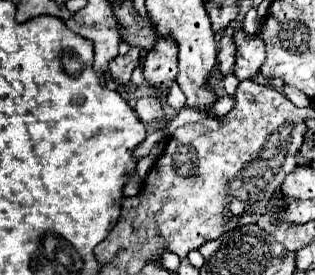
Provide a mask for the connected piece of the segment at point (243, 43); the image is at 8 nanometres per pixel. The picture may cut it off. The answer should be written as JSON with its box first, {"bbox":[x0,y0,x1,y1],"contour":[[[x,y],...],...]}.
{"bbox":[234,30,266,80],"contour":[[[236,30],[234,40],[238,44],[234,74],[238,80],[250,80],[260,72],[260,66],[266,58],[264,42],[260,42],[260,32],[254,34],[252,38],[248,38],[244,34],[244,30]]]}

